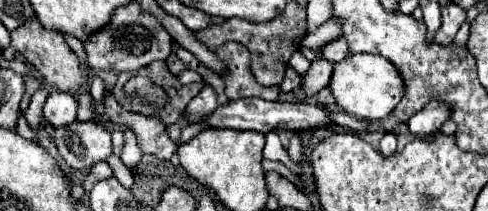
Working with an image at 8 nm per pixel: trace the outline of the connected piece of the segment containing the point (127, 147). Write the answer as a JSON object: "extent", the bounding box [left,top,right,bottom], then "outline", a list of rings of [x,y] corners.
{"extent":[122,132,142,168],"outline":[[[124,132],[124,150],[122,150],[122,162],[128,166],[128,168],[132,168],[134,164],[138,164],[140,162],[140,158],[142,158],[142,150],[138,148],[138,142],[136,142],[136,136],[132,134],[132,132]]]}

